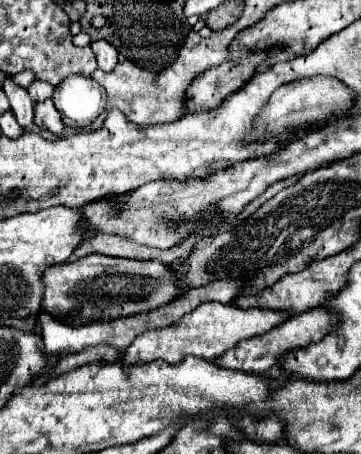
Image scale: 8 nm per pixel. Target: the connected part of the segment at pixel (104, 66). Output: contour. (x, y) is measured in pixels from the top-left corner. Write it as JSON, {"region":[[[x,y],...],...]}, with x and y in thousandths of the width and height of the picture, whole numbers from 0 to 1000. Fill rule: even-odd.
{"region":[[[260,90],[249,104],[255,104],[255,112],[260,112],[266,130],[271,130],[271,148],[283,156],[310,156],[321,148],[327,117],[299,90]]]}

